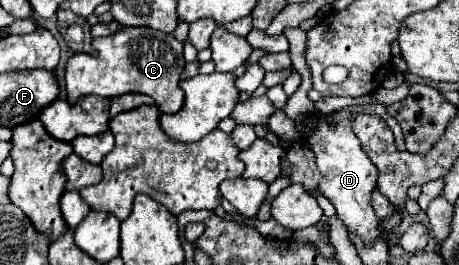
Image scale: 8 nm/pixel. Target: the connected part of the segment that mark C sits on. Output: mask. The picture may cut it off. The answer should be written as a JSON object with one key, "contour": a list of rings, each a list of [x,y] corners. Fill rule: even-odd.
{"contour":[[[121,28],[119,32],[95,38],[95,54],[73,54],[65,68],[67,100],[77,102],[81,96],[97,94],[105,98],[127,92],[149,94],[165,114],[181,110],[185,94],[179,88],[179,76],[185,68],[183,44],[171,34],[161,34],[151,28]]]}

